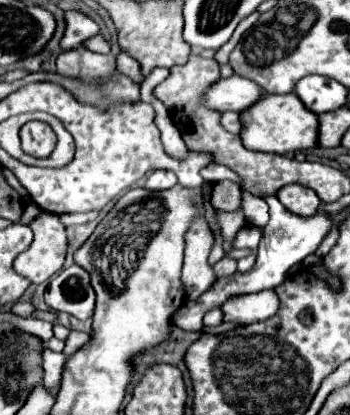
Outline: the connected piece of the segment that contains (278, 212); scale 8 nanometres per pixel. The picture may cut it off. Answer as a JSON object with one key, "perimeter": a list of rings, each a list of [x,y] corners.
{"perimeter":[[[264,196],[266,204],[270,206],[270,222],[268,226],[262,230],[262,240],[258,246],[258,256],[256,256],[256,264],[252,270],[238,274],[238,276],[226,276],[226,278],[218,278],[198,300],[186,302],[176,314],[174,314],[174,326],[180,326],[182,330],[192,330],[198,332],[202,328],[202,316],[208,310],[214,308],[222,308],[222,304],[228,298],[234,296],[244,296],[244,294],[254,294],[258,290],[266,290],[266,288],[276,288],[280,282],[284,282],[288,270],[302,262],[308,254],[314,254],[316,248],[320,246],[320,242],[328,236],[328,232],[332,230],[332,218],[326,212],[316,212],[310,218],[302,218],[296,214],[290,214],[276,196]]]}

